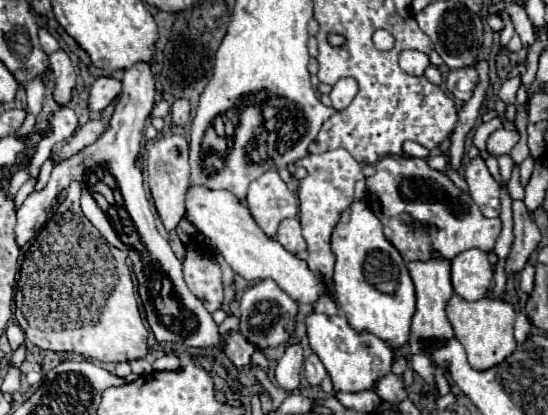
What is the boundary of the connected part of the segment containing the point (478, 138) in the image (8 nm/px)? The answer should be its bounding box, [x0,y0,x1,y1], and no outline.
[473,116,503,151]

